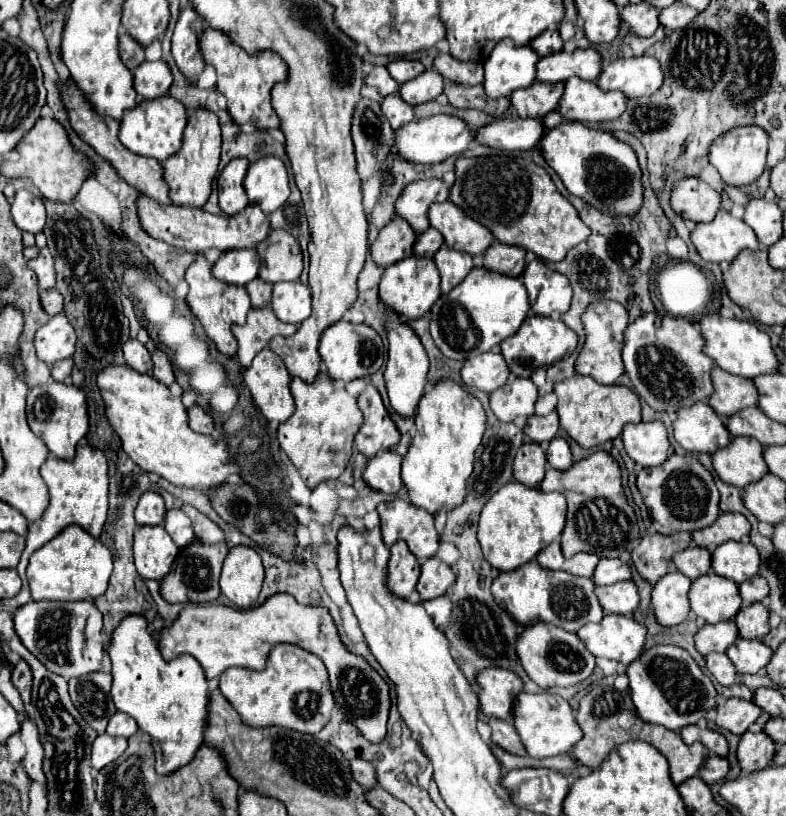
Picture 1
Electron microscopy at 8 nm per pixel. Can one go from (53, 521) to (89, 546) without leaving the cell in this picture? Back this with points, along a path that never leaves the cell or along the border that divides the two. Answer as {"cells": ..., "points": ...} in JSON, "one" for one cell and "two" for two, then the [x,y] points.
{"cells":"two","points":[[28,563],[30,555],[34,551],[55,539],[56,535],[59,535],[68,525],[79,525],[88,531],[92,537],[100,538]]}

